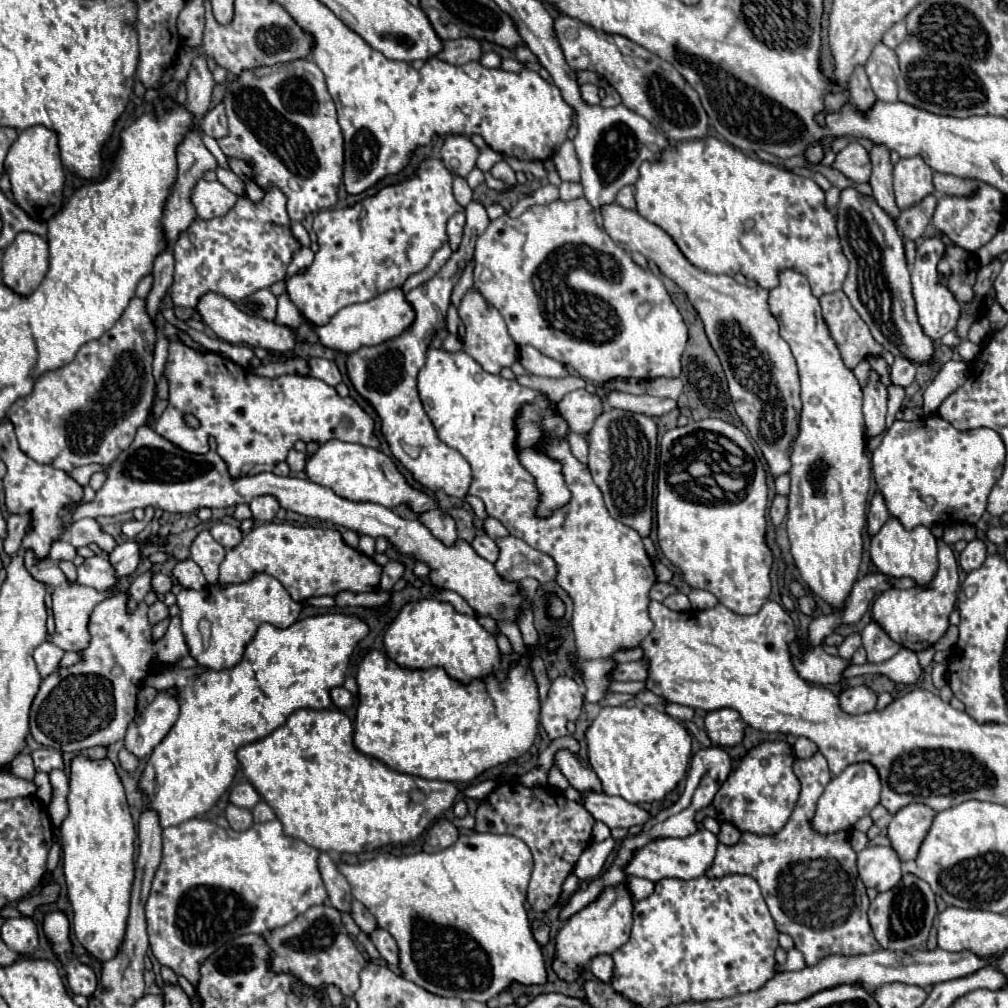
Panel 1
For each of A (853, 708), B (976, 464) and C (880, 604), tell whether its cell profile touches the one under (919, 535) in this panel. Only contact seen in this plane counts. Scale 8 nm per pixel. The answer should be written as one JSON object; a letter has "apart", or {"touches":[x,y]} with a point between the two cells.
{"A":"apart","B":{"touches":[905,528]},"C":{"touches":[937,568]}}

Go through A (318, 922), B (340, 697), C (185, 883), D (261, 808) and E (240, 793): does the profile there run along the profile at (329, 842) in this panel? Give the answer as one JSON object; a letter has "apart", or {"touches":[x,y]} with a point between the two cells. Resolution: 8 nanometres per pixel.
{"A":"apart","B":{"touches":[338,708]},"C":{"touches":[296,836]},"D":{"touches":[270,807]},"E":{"touches":[254,788]}}

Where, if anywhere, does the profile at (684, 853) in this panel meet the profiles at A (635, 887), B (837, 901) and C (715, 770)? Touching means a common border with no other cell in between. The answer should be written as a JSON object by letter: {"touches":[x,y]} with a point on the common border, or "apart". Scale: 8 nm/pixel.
{"A":{"touches":[641,877]},"B":{"touches":[713,858]},"C":{"touches":[649,842]}}

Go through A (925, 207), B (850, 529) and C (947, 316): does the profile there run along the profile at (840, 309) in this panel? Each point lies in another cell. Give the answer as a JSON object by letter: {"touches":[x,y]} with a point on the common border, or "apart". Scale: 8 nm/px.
{"A":"apart","B":{"touches":[832,336]},"C":"apart"}

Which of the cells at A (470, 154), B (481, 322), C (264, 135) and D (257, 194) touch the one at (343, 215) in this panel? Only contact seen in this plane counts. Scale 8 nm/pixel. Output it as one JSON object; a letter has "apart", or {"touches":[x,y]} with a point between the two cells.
{"A":{"touches":[446,167]},"B":"apart","C":{"touches":[322,209]},"D":"apart"}

